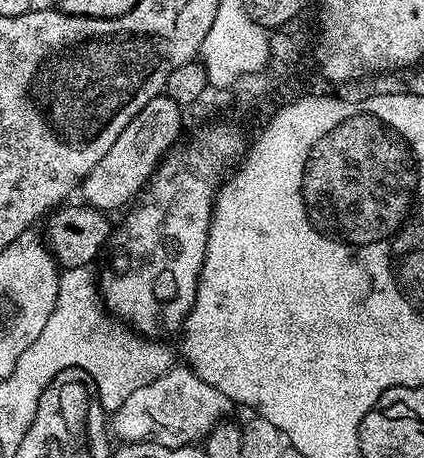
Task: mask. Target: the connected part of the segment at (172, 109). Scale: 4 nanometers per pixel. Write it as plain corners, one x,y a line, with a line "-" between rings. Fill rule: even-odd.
166,96
149,100
143,111
129,120
125,132
117,136
117,144
105,152
102,160
83,179
82,201
95,210
122,211
150,183
155,171
180,141
179,129
183,126
183,118
179,114
182,114
181,107

